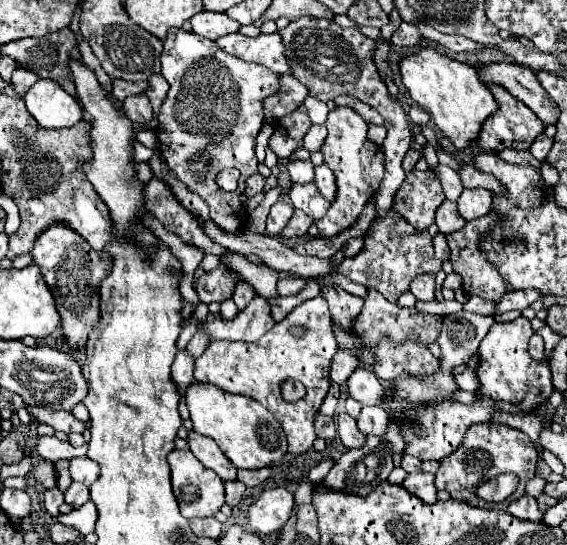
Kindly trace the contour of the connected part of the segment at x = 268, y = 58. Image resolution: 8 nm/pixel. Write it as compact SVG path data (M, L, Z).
M232 33L216 39L216 43L220 49L224 49L234 57L240 57L244 61L254 61L258 65L266 65L274 73L290 75L290 67L284 57L282 37L278 33L272 35L260 33L258 37L244 37L240 33Z

